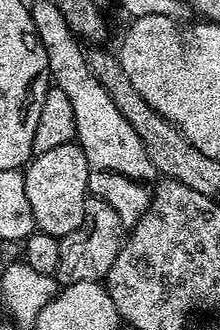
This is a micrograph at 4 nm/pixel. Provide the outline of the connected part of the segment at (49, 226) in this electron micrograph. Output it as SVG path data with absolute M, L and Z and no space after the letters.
M78 142L57 145L57 149L49 149L49 153L35 155L23 171L23 180L38 230L62 237L83 226L85 201L89 194L89 161L85 161L85 153Z

